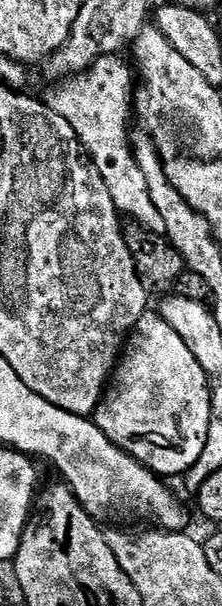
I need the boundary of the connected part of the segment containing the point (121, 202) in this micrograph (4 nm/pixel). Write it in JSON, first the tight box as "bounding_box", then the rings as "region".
{"bounding_box":[48,56,155,220],"region":[[[111,56],[108,58],[99,58],[87,68],[82,74],[75,74],[63,81],[62,86],[55,92],[51,98],[48,98],[48,104],[58,113],[60,116],[64,116],[64,120],[68,120],[68,124],[72,124],[72,128],[76,132],[76,136],[82,142],[82,148],[86,151],[89,161],[92,163],[95,170],[98,171],[98,175],[104,180],[104,184],[108,184],[108,192],[112,192],[112,200],[117,204],[119,211],[123,215],[131,214],[134,220],[142,220],[138,218],[151,218],[155,217],[154,205],[152,204],[152,196],[150,195],[150,182],[146,179],[146,174],[138,165],[138,161],[134,158],[134,152],[132,149],[132,129],[130,130],[130,82],[126,79],[126,62],[122,59],[122,56]]]}

